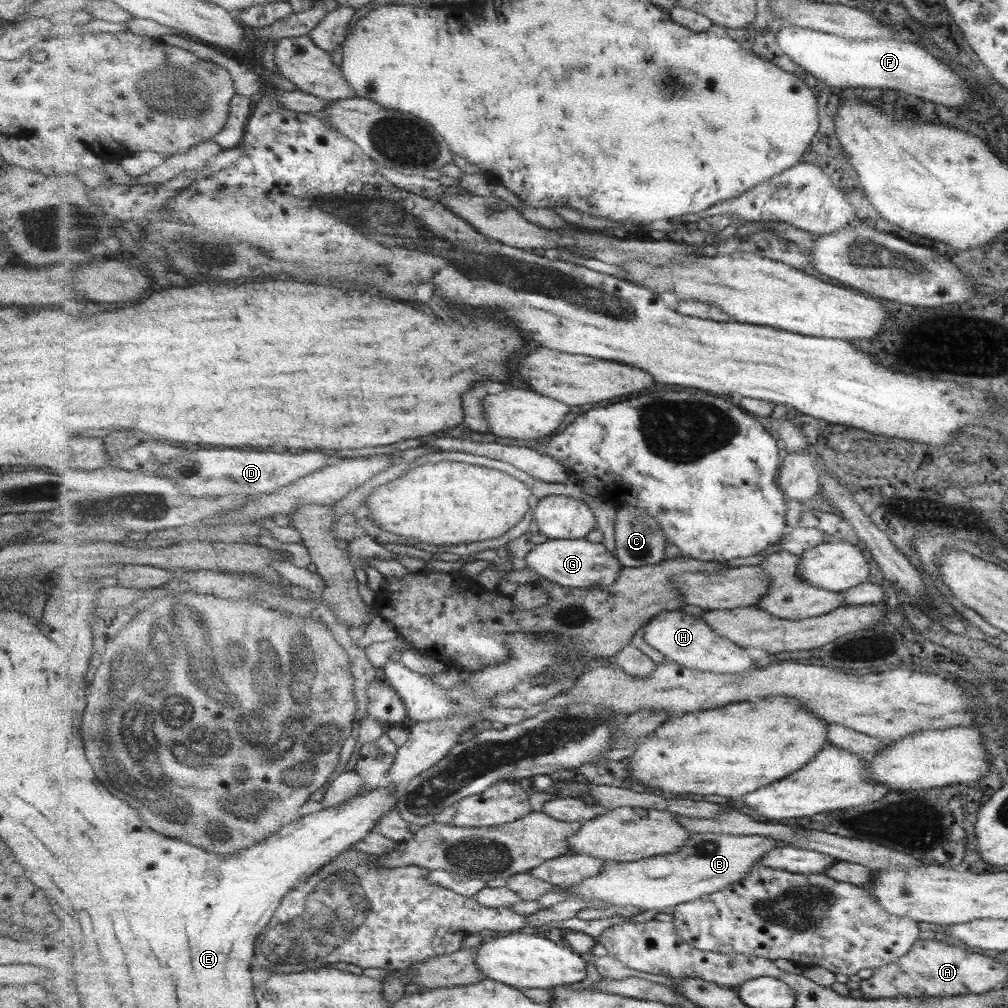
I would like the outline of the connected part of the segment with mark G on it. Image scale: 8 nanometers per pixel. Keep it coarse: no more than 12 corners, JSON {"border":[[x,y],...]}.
{"border":[[550,539],[526,556],[571,588],[611,586],[622,562],[603,544]]}

